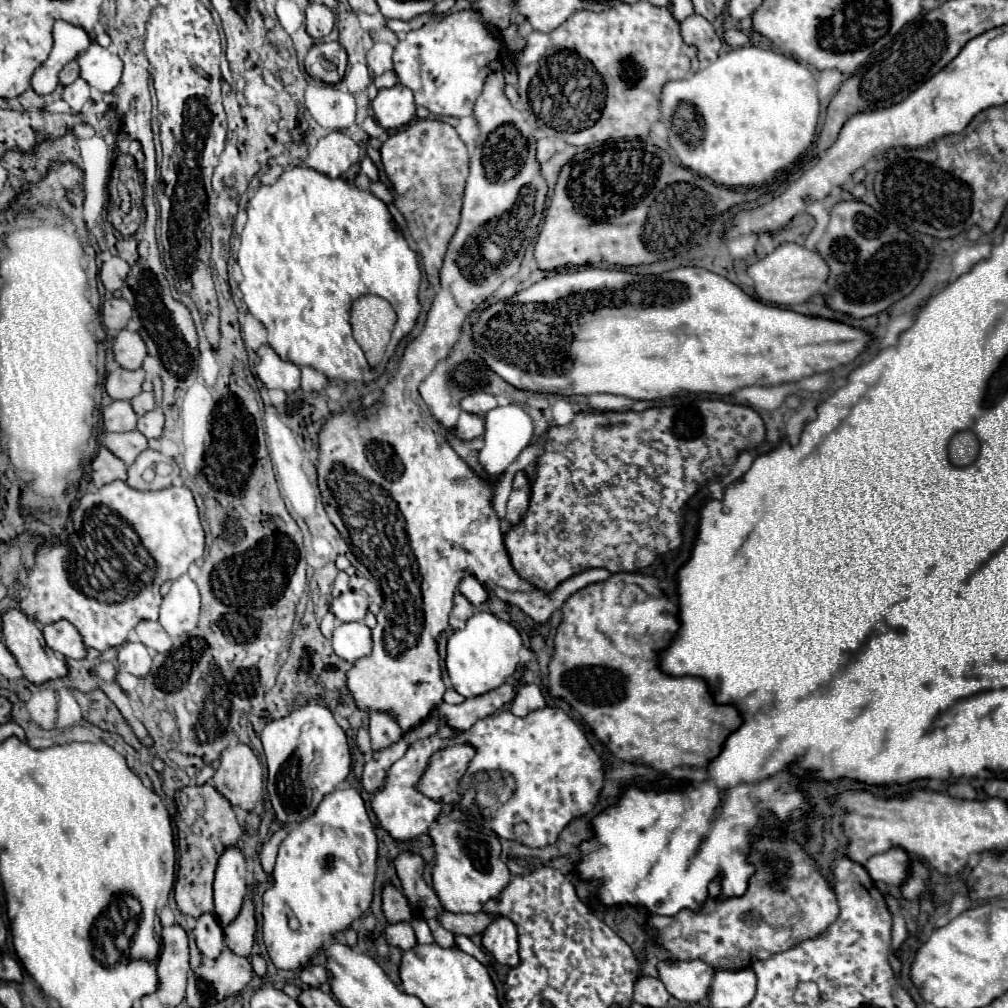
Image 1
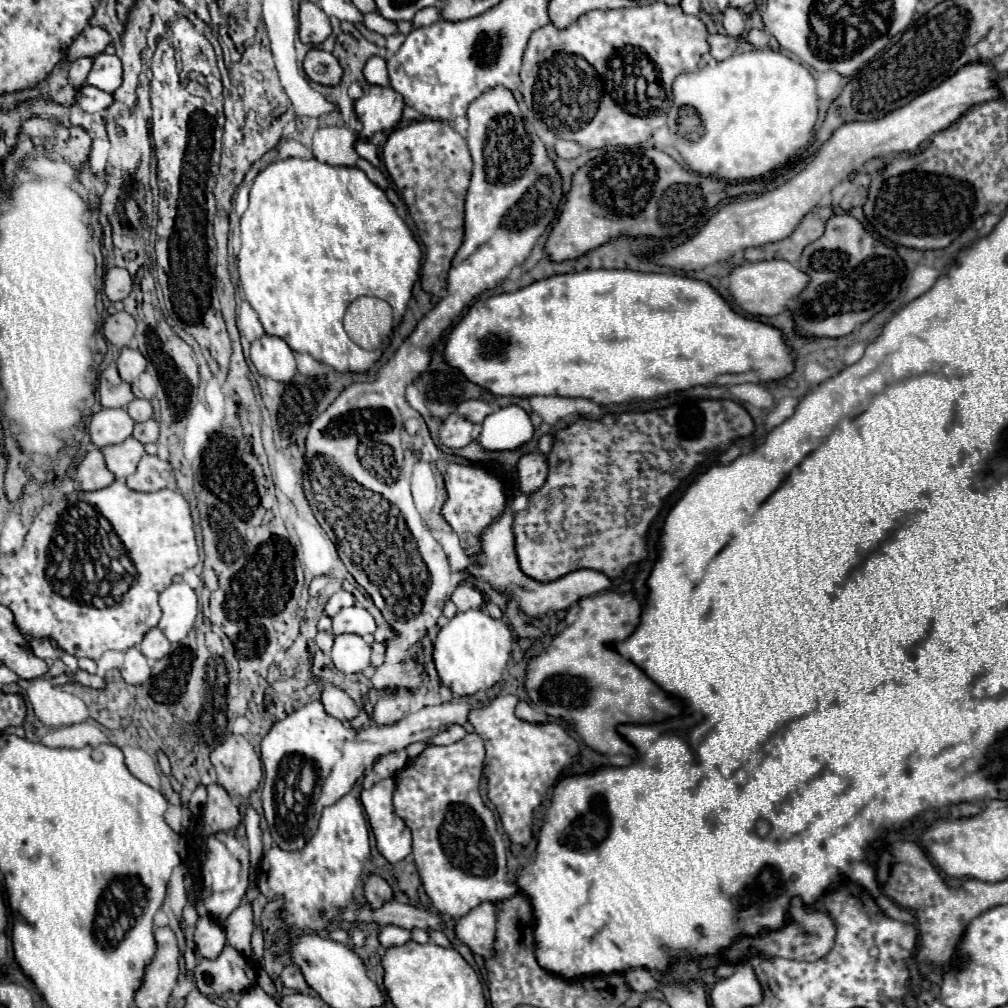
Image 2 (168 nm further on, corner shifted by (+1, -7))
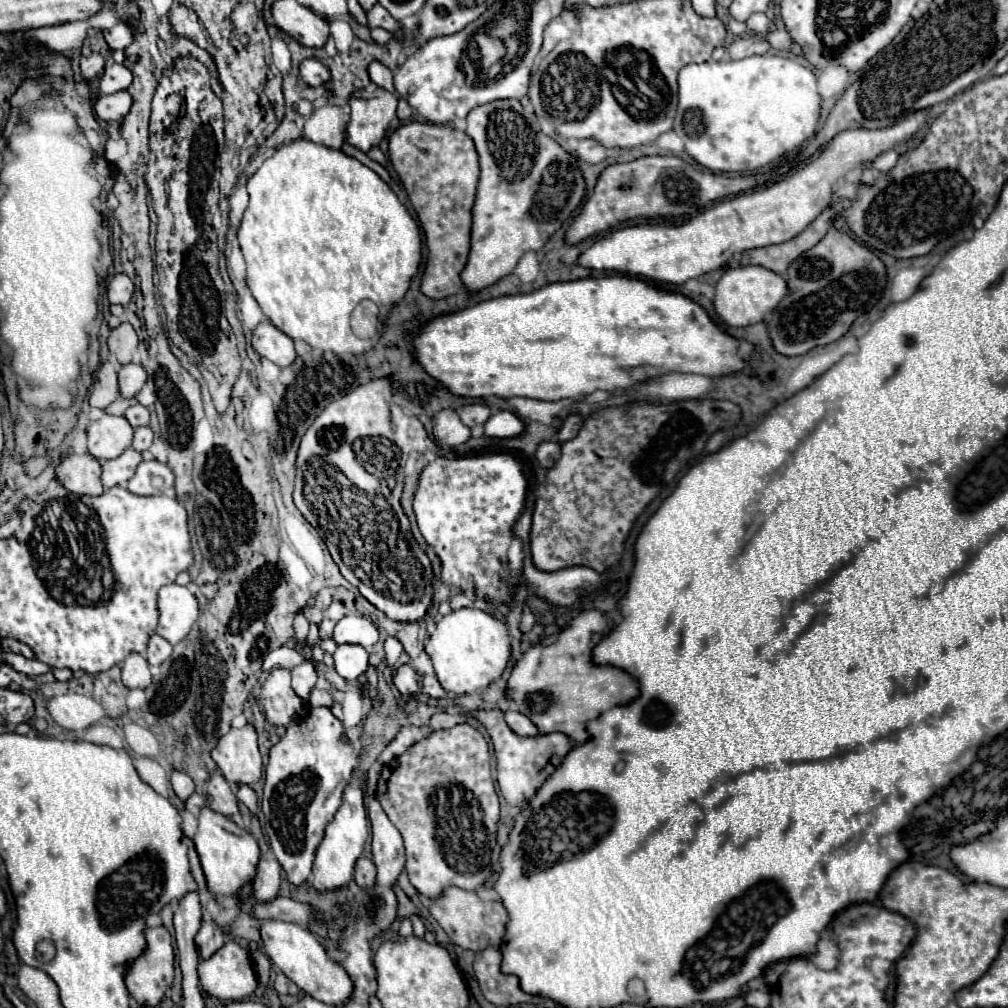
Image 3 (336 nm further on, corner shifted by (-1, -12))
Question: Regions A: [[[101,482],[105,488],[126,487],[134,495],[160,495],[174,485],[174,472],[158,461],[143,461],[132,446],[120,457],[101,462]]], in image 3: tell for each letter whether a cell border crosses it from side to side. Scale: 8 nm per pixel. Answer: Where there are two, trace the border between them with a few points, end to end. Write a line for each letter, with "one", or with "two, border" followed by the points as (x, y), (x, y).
A: two, border (142, 460), (127, 481), (126, 486)

